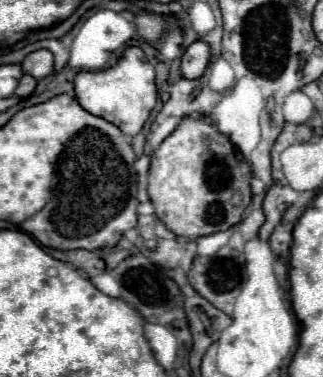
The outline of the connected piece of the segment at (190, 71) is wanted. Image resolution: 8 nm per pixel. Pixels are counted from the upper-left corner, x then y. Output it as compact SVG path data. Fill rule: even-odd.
M197 40L185 50L183 60L181 60L181 72L189 80L201 78L207 64L209 64L209 46L205 42Z

